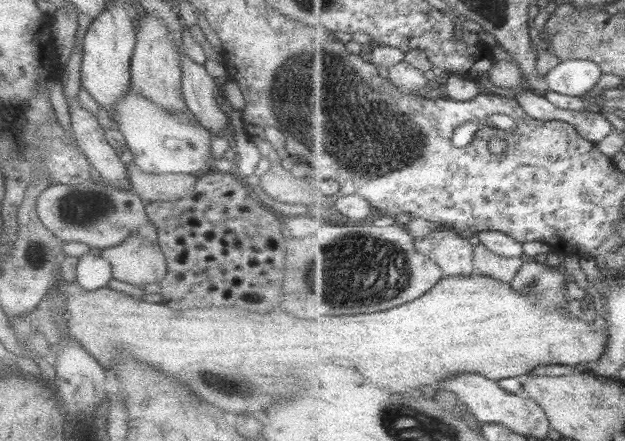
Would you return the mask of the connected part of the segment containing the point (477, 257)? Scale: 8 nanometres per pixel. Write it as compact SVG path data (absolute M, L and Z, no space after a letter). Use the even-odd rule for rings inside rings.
M478 243L474 250L474 265L478 274L511 283L525 264L525 258L505 258Z

